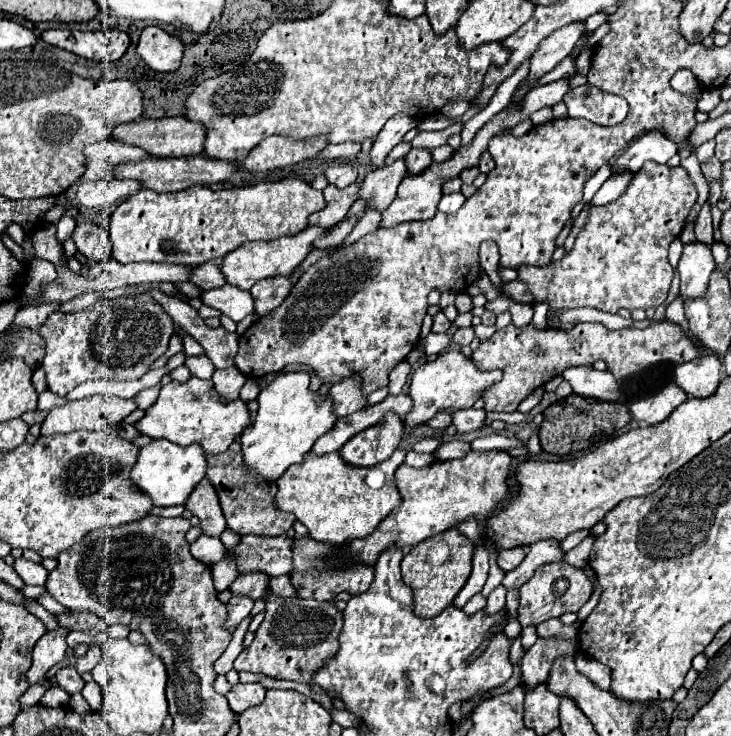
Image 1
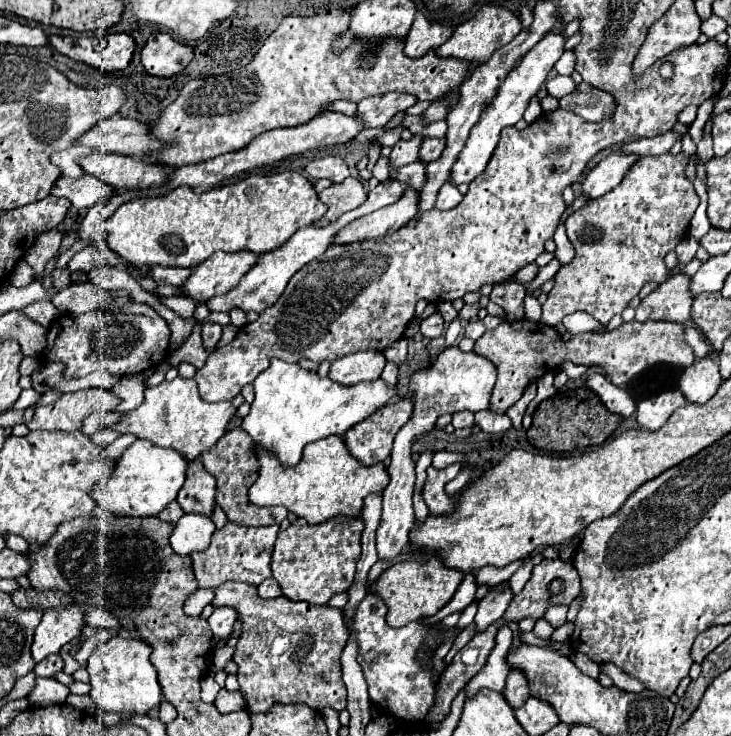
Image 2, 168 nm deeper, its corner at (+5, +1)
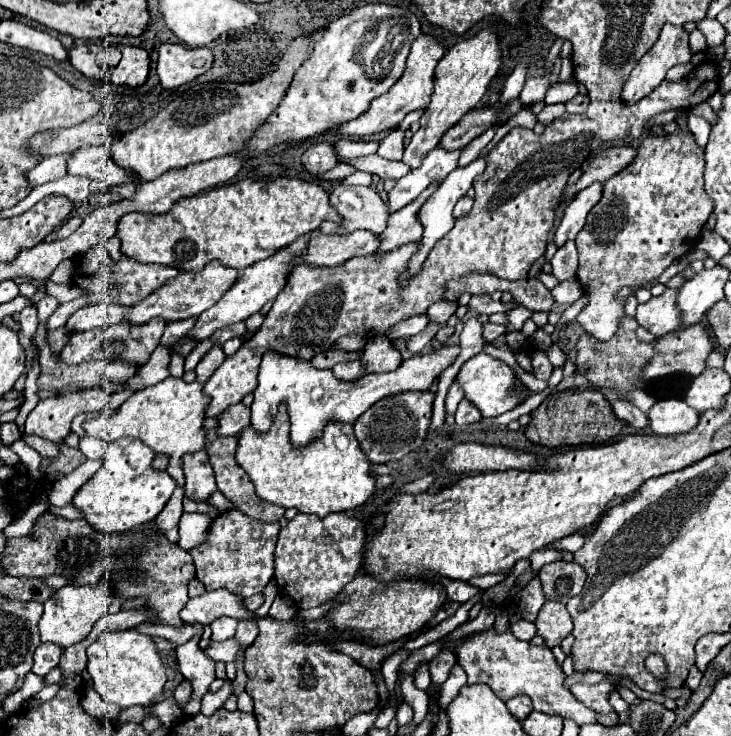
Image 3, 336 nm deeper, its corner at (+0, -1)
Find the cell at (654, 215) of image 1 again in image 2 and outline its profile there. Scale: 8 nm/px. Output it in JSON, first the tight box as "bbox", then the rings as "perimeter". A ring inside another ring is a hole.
{"bbox":[543,152,699,326],"perimeter":[[[667,152],[655,158],[641,158],[633,164],[633,168],[629,168],[619,188],[607,192],[601,198],[591,200],[565,220],[567,236],[575,248],[575,258],[569,264],[561,266],[555,274],[553,290],[549,292],[547,302],[543,304],[543,324],[557,326],[567,314],[575,310],[589,312],[601,324],[607,324],[613,314],[621,314],[627,308],[627,304],[639,294],[643,284],[661,284],[669,278],[669,270],[665,268],[663,258],[685,238],[691,216],[699,204],[699,196],[683,172],[687,160],[689,156],[685,156],[683,152],[677,156],[671,156]]]}

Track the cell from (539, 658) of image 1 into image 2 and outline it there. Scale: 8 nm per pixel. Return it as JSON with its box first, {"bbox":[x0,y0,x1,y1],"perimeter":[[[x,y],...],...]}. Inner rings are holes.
{"bbox":[503,668,529,708],"perimeter":[[[513,668],[509,672],[509,678],[507,678],[507,686],[503,690],[505,698],[509,700],[509,704],[513,708],[519,708],[527,698],[529,698],[529,682],[527,682],[527,676],[519,670],[519,668]]]}

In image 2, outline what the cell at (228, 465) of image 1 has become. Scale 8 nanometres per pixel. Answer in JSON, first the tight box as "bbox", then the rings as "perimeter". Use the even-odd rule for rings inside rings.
{"bbox":[201,428,289,526],"perimeter":[[[243,428],[229,430],[219,440],[219,446],[215,446],[215,450],[203,452],[201,458],[203,458],[205,470],[213,474],[217,480],[217,504],[227,514],[229,522],[235,522],[239,526],[271,526],[271,524],[281,524],[287,518],[289,512],[283,506],[259,508],[249,502],[249,488],[255,484],[259,476],[259,458],[253,450],[251,438]]]}

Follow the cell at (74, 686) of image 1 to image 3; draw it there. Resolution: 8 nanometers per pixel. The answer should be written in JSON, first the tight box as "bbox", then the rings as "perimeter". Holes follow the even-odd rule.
{"bbox":[32,644,62,676],"perimeter":[[[40,644],[34,652],[34,666],[32,672],[36,676],[46,676],[60,660],[60,652],[62,648],[56,644]]]}

